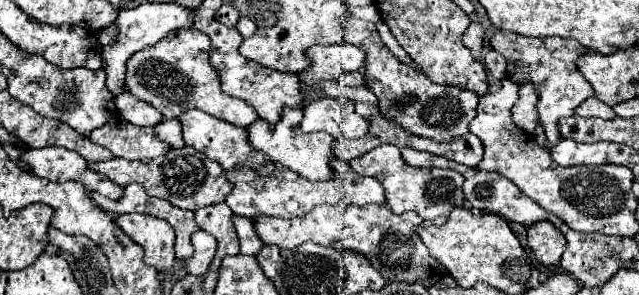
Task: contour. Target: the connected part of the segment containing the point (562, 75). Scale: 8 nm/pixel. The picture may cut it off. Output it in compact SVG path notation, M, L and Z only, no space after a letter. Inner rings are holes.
M497 30L491 36L491 48L499 52L507 60L507 78L515 84L531 82L539 94L537 100L537 114L539 124L545 130L545 136L549 144L557 144L561 140L557 130L557 120L571 116L573 110L593 96L591 84L585 80L585 76L577 68L577 58L587 54L589 50L581 44L575 44L573 40L559 40L559 38L523 38L519 34L501 32Z

